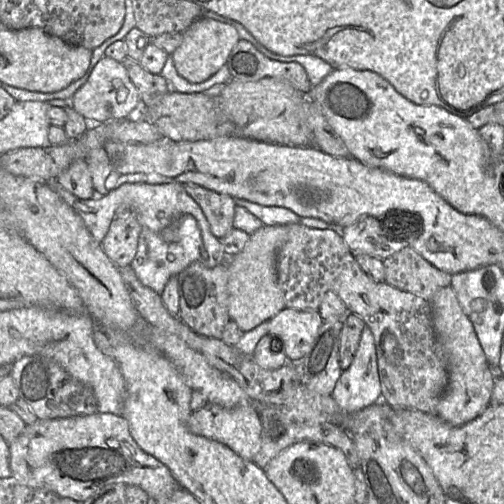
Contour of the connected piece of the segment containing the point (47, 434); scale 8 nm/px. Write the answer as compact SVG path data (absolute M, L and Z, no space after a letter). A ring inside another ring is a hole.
M96 412L84 416L37 419L9 444L12 477L33 488L55 492L83 503L108 484L123 483L143 489L152 502L167 498L181 488L169 468L142 450L131 435L128 420L122 414Z

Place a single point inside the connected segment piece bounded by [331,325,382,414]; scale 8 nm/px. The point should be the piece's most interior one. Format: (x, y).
(358, 387)

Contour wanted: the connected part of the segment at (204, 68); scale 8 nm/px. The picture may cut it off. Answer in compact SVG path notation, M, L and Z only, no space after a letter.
M201 16L183 32L183 41L171 56L181 77L191 83L200 83L208 80L227 63L239 40L238 31L234 26Z

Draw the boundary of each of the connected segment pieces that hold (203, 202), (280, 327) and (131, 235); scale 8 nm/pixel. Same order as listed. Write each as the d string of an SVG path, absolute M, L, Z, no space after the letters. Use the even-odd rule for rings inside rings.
M182 184L186 192L201 207L212 233L221 239L234 228L236 204L233 197L196 184Z
M286 307L269 320L268 334L281 339L288 362L299 363L310 351L323 322L319 311Z
M135 213L113 219L101 245L105 254L117 267L131 266L140 233L141 225Z

